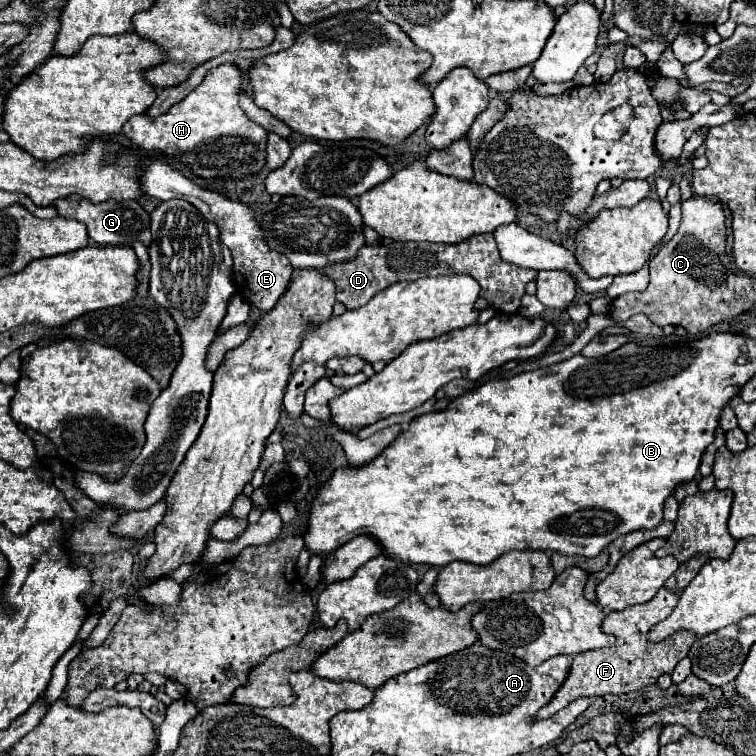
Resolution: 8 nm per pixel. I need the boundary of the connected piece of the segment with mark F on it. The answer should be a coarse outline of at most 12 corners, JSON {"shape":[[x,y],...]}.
{"shape":[[679,594],[609,612],[619,646],[577,654],[537,720],[581,696],[637,692],[671,674],[699,636],[651,644]]}

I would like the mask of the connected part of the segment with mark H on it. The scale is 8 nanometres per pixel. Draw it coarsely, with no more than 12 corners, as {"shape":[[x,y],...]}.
{"shape":[[211,68],[167,114],[123,134],[199,178],[265,168],[269,132],[241,110],[243,70]]}

